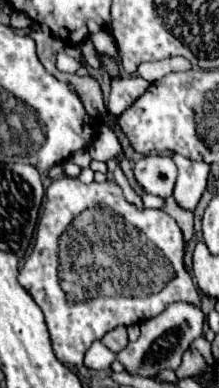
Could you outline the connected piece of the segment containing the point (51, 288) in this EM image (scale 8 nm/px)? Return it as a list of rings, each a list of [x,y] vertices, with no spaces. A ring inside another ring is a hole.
[[[62,177],[62,179],[52,181],[52,185],[46,189],[46,207],[36,229],[34,251],[26,259],[24,267],[20,269],[18,281],[32,295],[32,299],[36,301],[36,305],[42,309],[46,317],[46,327],[50,333],[54,355],[58,357],[58,361],[74,369],[82,365],[82,359],[88,347],[94,341],[98,341],[106,331],[118,325],[142,323],[162,313],[166,305],[172,305],[174,301],[186,301],[194,307],[200,307],[200,295],[192,283],[192,277],[184,269],[184,241],[182,241],[182,233],[176,221],[164,211],[156,211],[156,209],[136,211],[134,205],[130,205],[124,199],[122,189],[116,185],[116,182],[110,180],[103,183],[92,181],[90,185],[84,185],[80,179],[72,179],[72,177]],[[62,291],[66,293],[66,297],[70,297],[70,301],[84,301],[84,303],[70,305]]]

